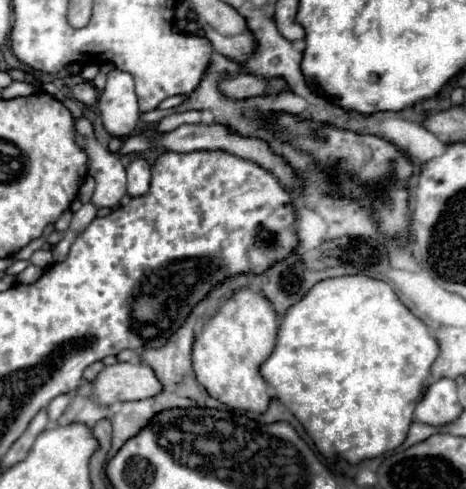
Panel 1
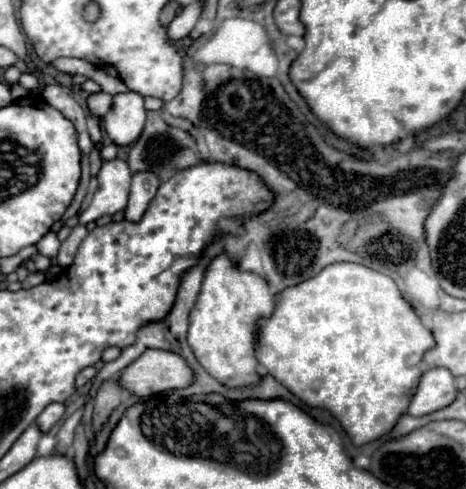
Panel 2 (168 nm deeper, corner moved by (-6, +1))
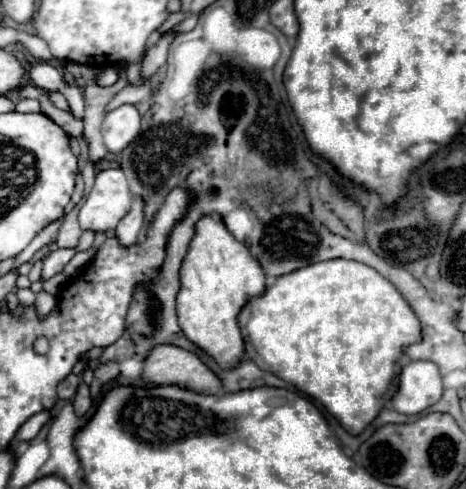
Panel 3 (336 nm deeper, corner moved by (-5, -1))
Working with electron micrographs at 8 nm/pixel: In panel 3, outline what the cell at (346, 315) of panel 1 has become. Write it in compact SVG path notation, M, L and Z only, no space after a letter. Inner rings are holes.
M333 258L329 262L337 262L337 264L327 264L327 260L325 260L325 262L309 264L305 268L295 270L295 272L277 276L277 280L273 282L273 286L267 286L261 296L251 298L241 308L241 312L239 312L239 328L241 328L241 332L245 332L247 356L251 356L253 362L261 370L271 372L273 376L277 376L277 378L293 384L299 392L303 392L309 398L313 398L315 402L319 402L331 416L335 416L341 422L341 426L347 432L361 434L363 428L375 418L375 414L379 414L379 410L389 402L391 394L395 392L395 382L397 382L397 368L395 368L395 364L403 358L403 346L407 346L407 342L415 342L415 338L419 338L419 320L415 318L415 312L405 302L405 298L399 294L399 290L387 278L383 278L377 270L373 270L371 266L355 262L355 260L343 260L343 258Z

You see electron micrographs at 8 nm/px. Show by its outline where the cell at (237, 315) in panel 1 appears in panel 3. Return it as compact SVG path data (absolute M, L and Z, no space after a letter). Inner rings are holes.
M201 216L195 224L195 234L187 248L183 264L179 268L179 284L181 286L179 286L175 302L177 302L179 326L185 332L185 336L193 344L203 348L211 358L215 358L219 366L223 366L223 368L237 366L243 360L243 338L241 338L241 330L237 324L239 306L243 306L243 302L247 302L247 298L253 298L255 294L263 294L263 290L267 286L265 274L263 274L259 262L251 256L249 246L245 242L235 240L219 216Z

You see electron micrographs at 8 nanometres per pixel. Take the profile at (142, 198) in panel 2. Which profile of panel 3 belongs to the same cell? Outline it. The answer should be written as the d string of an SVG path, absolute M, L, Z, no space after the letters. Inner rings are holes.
M135 198L129 214L117 224L115 238L121 246L129 248L129 246L137 244L137 240L139 240L137 236L141 234L141 230L143 230L143 200Z

